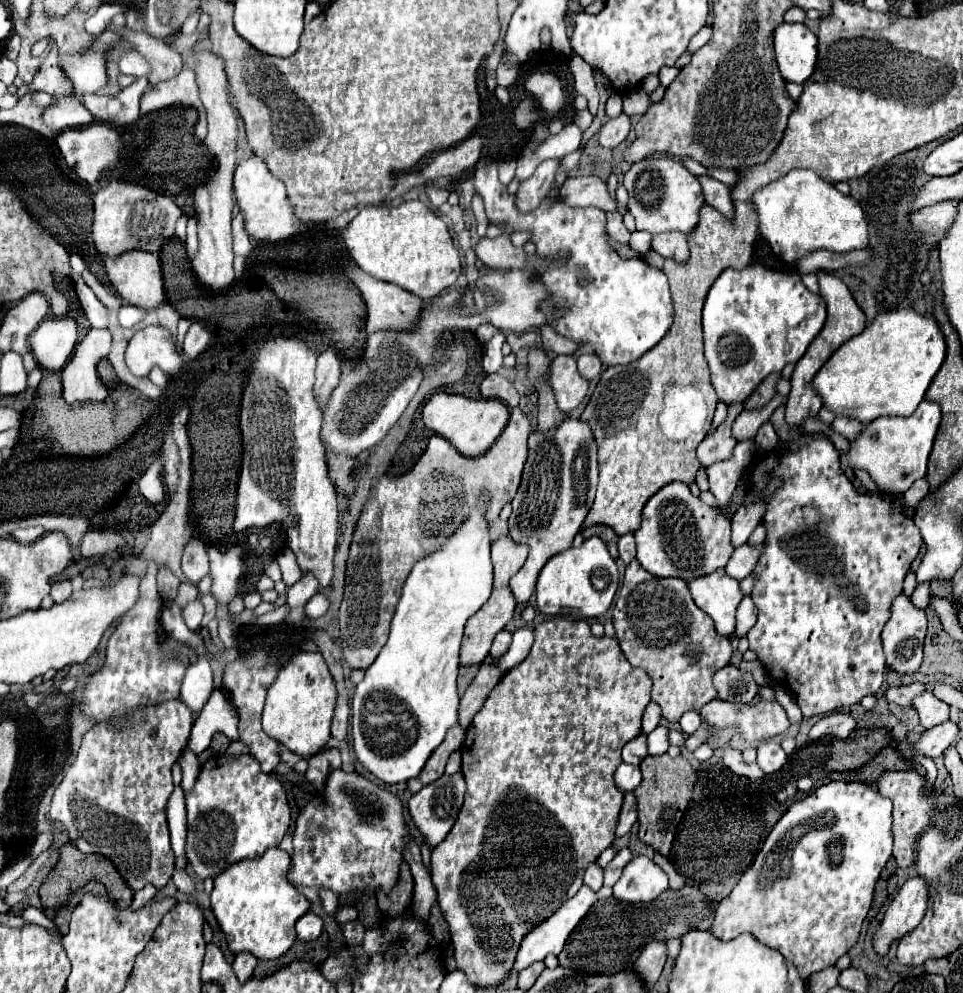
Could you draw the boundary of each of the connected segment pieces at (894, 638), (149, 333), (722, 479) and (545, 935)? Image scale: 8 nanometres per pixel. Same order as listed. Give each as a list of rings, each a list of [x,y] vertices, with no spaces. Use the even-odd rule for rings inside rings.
[[[905,592],[895,598],[891,606],[891,618],[883,628],[883,650],[889,668],[901,674],[917,672],[923,658],[923,638],[927,632],[927,618]]]
[[[147,326],[133,334],[129,340],[125,360],[135,376],[147,376],[153,366],[159,366],[169,376],[177,376],[185,360],[175,352],[175,342],[169,340],[171,334],[159,326]]]
[[[751,440],[739,442],[735,446],[733,458],[707,468],[709,486],[711,486],[709,492],[715,496],[717,510],[723,510],[731,502],[731,496],[737,488],[737,482],[739,482],[743,471],[745,472],[750,467],[755,451],[755,444]]]
[[[581,886],[581,890],[579,890],[573,898],[569,898],[553,916],[549,916],[543,924],[539,924],[537,928],[533,928],[533,930],[523,938],[523,944],[521,944],[521,948],[519,948],[519,954],[517,954],[517,960],[515,960],[515,968],[513,968],[513,970],[515,970],[515,972],[521,972],[523,968],[531,966],[533,962],[545,960],[545,956],[549,956],[549,954],[559,956],[559,952],[563,950],[563,946],[565,946],[569,934],[571,934],[573,928],[581,922],[581,918],[589,912],[589,908],[591,908],[597,900],[603,900],[603,898],[609,898],[609,896],[611,896],[611,888],[607,888],[607,886],[603,886],[603,888],[597,890],[597,892],[593,892],[589,886]]]

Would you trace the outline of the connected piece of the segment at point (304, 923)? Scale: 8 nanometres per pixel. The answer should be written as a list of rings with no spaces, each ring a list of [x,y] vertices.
[[[307,912],[303,914],[297,922],[295,922],[295,932],[297,932],[297,938],[303,940],[303,942],[311,942],[315,940],[323,930],[323,920],[319,916],[315,916],[313,912]]]

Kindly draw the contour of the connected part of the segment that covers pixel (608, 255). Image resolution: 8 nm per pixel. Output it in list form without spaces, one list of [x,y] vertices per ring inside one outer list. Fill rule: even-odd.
[[[479,160],[475,170],[475,192],[481,194],[485,202],[485,214],[491,224],[501,224],[509,232],[529,232],[535,244],[535,254],[545,260],[545,268],[539,270],[539,278],[543,280],[549,298],[539,304],[539,310],[547,314],[551,328],[567,340],[577,344],[587,344],[593,354],[601,358],[603,364],[629,364],[639,360],[647,350],[651,350],[669,330],[673,322],[673,304],[669,294],[667,276],[649,266],[643,258],[621,258],[617,250],[609,244],[605,230],[605,212],[599,208],[573,208],[563,200],[551,202],[543,198],[543,204],[531,212],[521,212],[517,208],[517,196],[507,192],[507,186],[497,178],[497,164],[491,160]],[[563,308],[561,316],[555,312]]]

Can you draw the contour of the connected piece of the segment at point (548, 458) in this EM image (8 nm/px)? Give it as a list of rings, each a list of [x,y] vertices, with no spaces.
[[[567,418],[559,424],[559,428],[549,432],[531,432],[523,482],[519,484],[519,490],[511,502],[513,512],[509,516],[511,538],[515,542],[529,544],[529,556],[509,584],[517,602],[527,602],[531,598],[537,576],[547,560],[571,546],[595,498],[597,474],[599,466],[595,436],[581,418]]]

